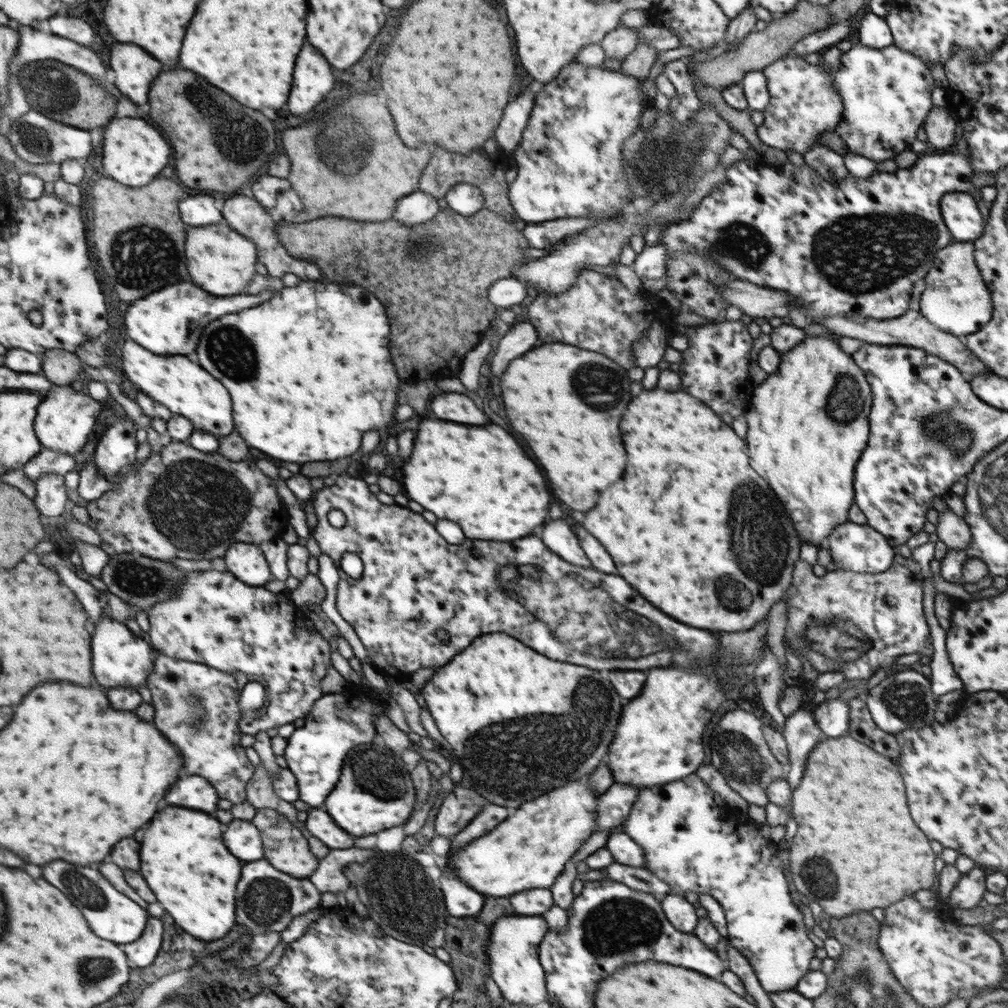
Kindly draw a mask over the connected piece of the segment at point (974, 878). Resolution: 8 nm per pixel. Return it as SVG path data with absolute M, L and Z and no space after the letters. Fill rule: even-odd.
M975 865L968 872L960 874L957 884L950 890L948 900L944 902L950 908L969 909L977 906L986 888L984 887L985 872L979 865Z

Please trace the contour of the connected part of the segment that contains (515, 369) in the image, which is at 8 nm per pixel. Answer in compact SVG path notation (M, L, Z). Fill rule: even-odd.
M543 344L543 346L527 352L527 356L519 356L519 360L515 360L515 364L511 364L511 368L507 368L507 372L503 372L503 376L499 376L503 406L513 408L513 410L507 412L509 422L517 424L517 426L513 426L515 432L521 434L521 438L531 448L533 456L539 460L543 472L545 472L545 476L547 476L547 480L551 484L551 492L555 492L555 498L559 502L563 502L565 506L569 506L571 510L577 510L577 512L589 512L591 506L595 506L599 494L607 486L617 482L621 478L621 474L623 474L623 468L625 468L625 450L623 450L623 444L621 444L621 438L619 438L619 418L621 418L621 412L623 412L625 404L629 402L629 378L627 378L627 372L621 366L617 366L615 362L611 362L609 358L605 358L601 354L579 350L579 348L567 346L567 344Z

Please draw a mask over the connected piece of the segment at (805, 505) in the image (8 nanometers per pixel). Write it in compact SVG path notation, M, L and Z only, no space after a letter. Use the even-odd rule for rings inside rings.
M805 336L803 342L797 344L797 347L781 353L778 369L773 374L767 374L767 377L754 387L751 398L745 405L742 415L745 417L747 428L745 440L747 440L747 444L751 444L751 464L755 464L755 472L763 472L763 480L771 480L771 488L775 488L775 496L779 496L785 513L788 516L791 514L789 519L793 520L794 531L797 532L798 539L802 542L808 542L817 547L819 542L827 539L836 527L847 521L845 512L854 503L854 490L851 486L853 469L868 439L867 414L869 414L871 401L870 386L868 382L865 382L865 377L858 365L854 363L852 356L841 352L837 342L831 342L829 338Z

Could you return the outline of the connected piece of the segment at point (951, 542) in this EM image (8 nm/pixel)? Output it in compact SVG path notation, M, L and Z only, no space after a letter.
M938 507L938 522L932 539L939 539L948 549L962 549L970 545L973 534L970 525L947 507Z

